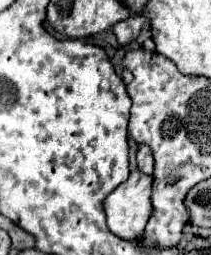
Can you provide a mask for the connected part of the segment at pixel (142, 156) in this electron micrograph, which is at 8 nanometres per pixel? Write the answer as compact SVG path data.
M139 145L139 151L137 151L137 165L143 173L147 175L153 175L153 155L151 155L151 149L147 145Z

